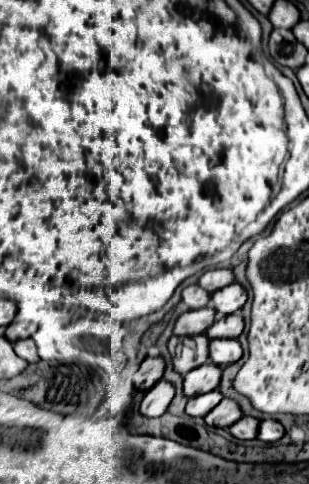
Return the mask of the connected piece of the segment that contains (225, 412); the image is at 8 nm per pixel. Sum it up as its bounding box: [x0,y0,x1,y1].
[204,398,242,428]

